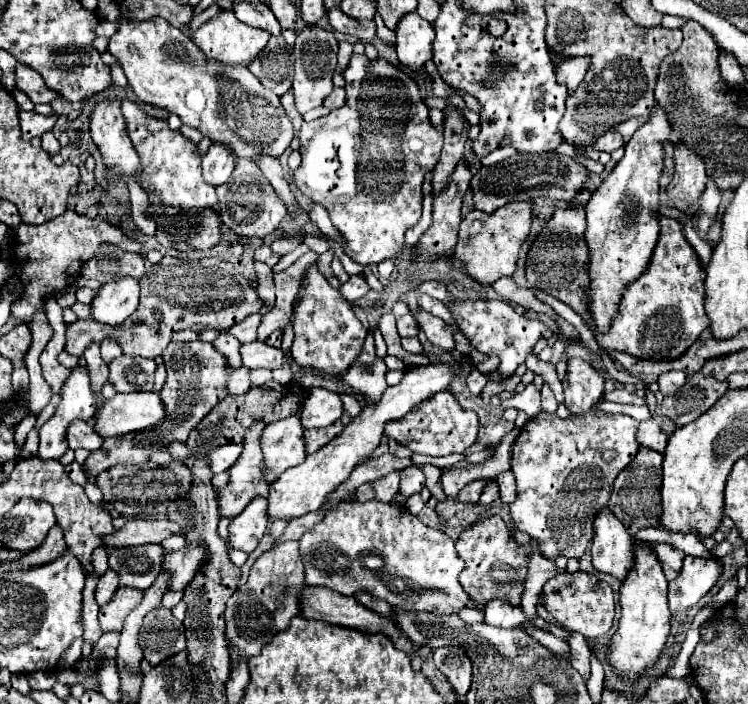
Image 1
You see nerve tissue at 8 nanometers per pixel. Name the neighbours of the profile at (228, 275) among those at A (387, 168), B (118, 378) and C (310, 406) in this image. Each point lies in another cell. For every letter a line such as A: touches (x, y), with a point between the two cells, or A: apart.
A: apart
B: touches (138, 355)
C: apart

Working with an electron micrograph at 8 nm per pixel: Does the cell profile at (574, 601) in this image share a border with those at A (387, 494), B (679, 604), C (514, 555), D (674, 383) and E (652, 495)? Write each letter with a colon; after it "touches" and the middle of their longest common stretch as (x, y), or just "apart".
A: apart
B: apart
C: apart
D: apart
E: apart

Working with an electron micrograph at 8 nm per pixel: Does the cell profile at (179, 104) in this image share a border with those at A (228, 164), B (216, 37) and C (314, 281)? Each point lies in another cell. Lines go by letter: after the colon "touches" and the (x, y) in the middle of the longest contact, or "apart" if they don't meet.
A: touches (227, 145)
B: touches (213, 60)
C: apart

